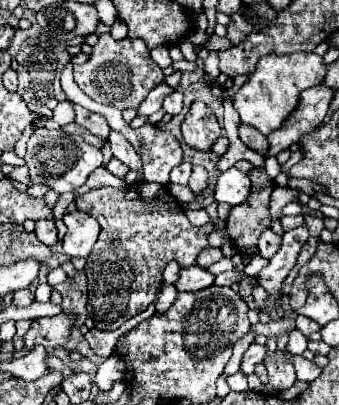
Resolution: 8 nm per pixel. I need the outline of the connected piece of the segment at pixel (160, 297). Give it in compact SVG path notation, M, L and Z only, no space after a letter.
M162 282L158 288L158 294L156 294L156 310L158 312L168 310L168 306L172 306L172 302L176 300L176 294L178 294L178 290L172 284Z

